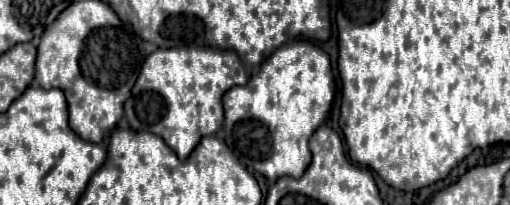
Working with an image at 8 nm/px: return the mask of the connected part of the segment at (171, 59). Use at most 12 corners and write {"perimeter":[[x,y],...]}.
{"perimeter":[[158,48],[126,102],[186,160],[248,82],[232,50]]}

